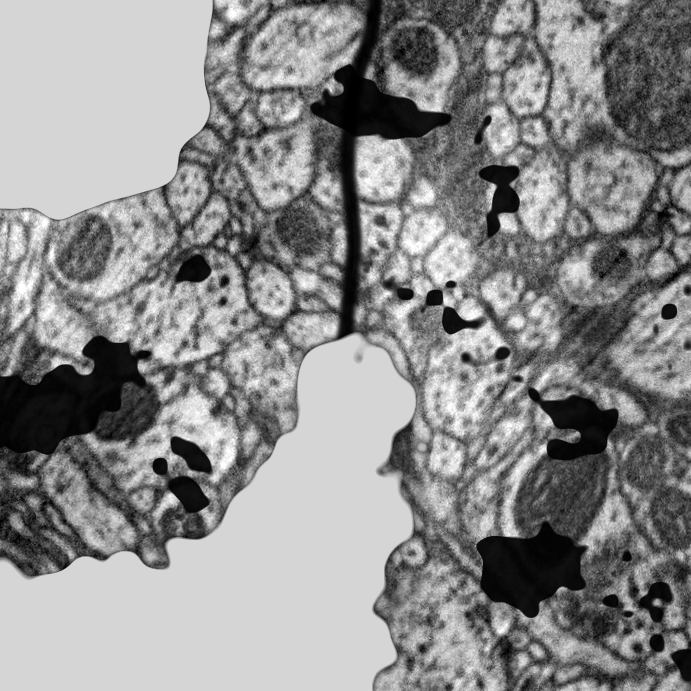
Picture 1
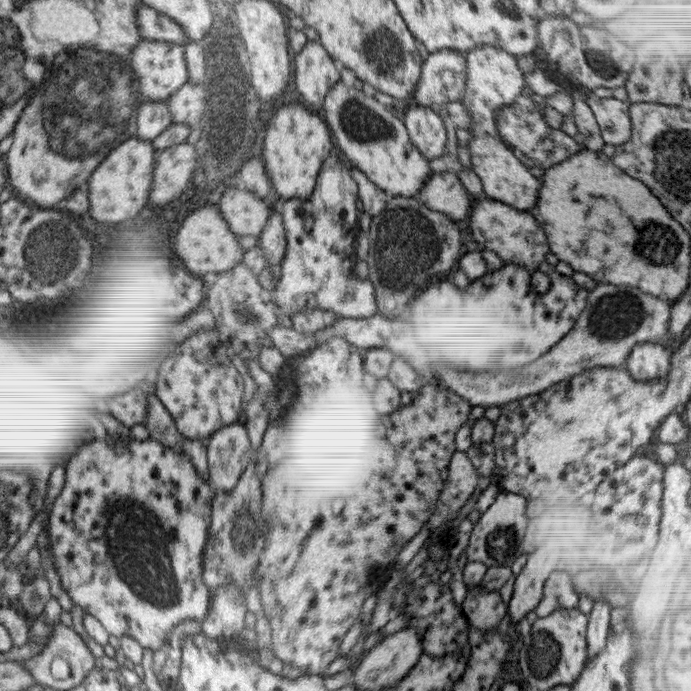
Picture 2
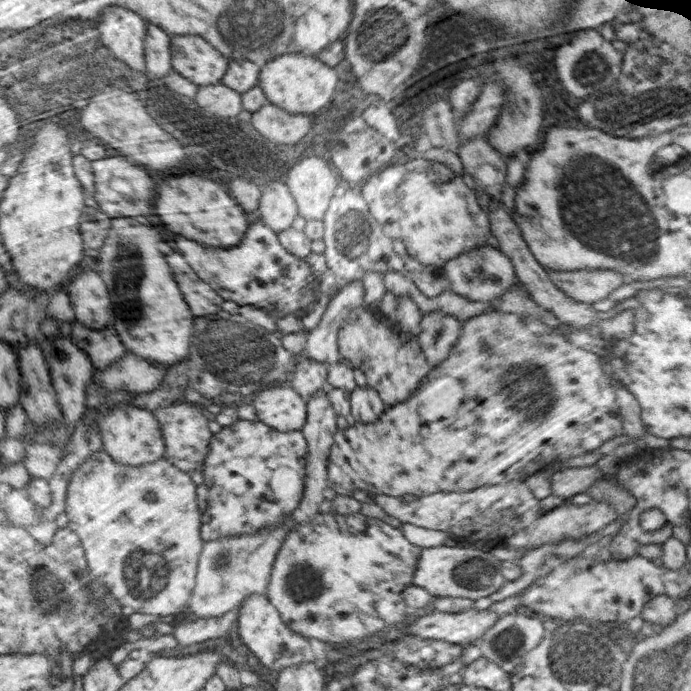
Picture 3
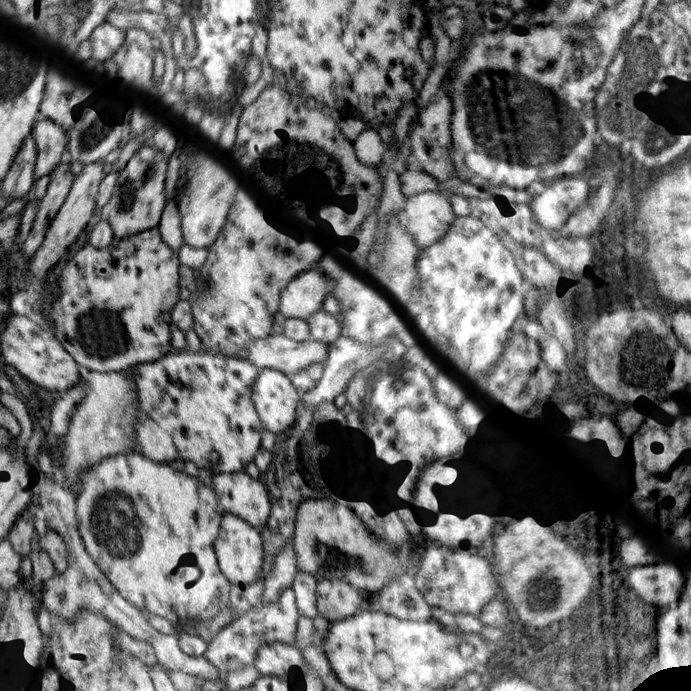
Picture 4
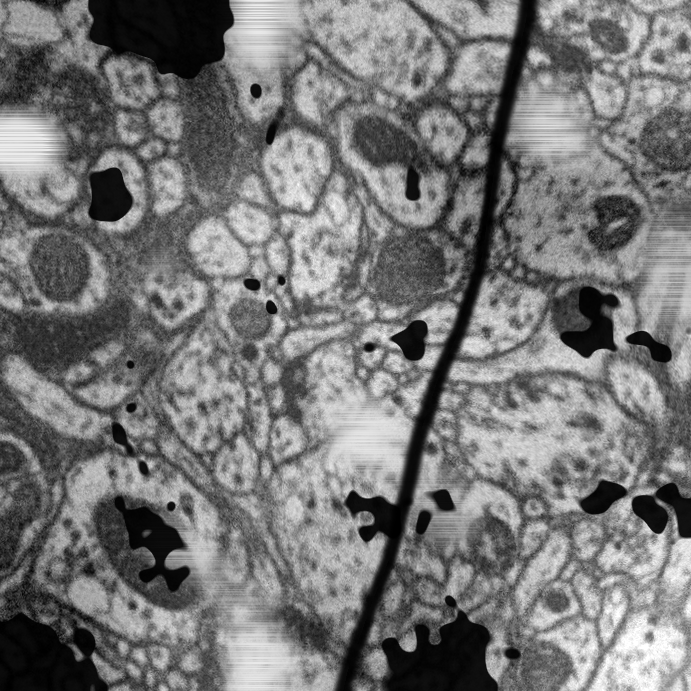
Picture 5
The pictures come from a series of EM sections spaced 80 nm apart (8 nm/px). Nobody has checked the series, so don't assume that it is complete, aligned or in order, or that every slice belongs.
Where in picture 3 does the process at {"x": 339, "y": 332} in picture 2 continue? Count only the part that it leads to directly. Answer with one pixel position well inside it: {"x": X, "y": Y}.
{"x": 309, "y": 376}

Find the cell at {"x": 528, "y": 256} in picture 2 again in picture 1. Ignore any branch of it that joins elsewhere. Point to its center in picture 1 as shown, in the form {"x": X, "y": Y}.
{"x": 214, "y": 218}

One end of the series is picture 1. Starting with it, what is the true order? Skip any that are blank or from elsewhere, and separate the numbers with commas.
1, 4, 3, 5, 2

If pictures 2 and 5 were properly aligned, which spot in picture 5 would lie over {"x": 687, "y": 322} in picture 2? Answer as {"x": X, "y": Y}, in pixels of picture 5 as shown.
{"x": 654, "y": 319}

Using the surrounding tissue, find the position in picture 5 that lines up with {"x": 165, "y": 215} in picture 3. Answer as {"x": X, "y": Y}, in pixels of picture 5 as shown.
{"x": 325, "y": 148}

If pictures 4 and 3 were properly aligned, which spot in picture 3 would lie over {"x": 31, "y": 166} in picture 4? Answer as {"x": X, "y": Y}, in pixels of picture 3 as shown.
{"x": 471, "y": 690}

